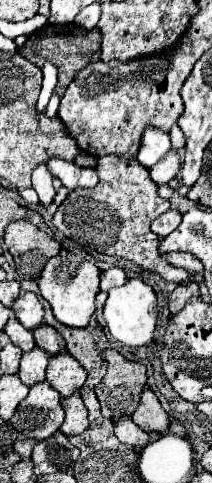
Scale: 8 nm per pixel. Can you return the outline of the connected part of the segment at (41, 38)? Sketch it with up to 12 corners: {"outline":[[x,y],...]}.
{"outline":[[45,25],[19,49],[41,67],[57,65],[63,95],[101,47],[97,29]]}

